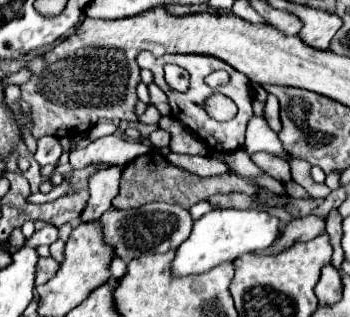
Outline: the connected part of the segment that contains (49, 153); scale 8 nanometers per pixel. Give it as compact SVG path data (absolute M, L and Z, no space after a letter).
M44 136L40 138L37 147L34 159L41 167L48 164L56 164L63 152L59 138L55 136Z

